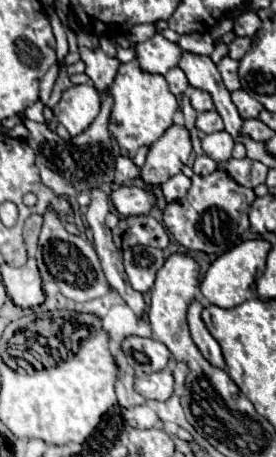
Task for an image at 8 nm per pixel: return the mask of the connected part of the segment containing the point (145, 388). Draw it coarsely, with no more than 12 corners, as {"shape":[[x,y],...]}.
{"shape":[[168,369],[136,377],[136,391],[146,399],[166,401],[174,377]]}

